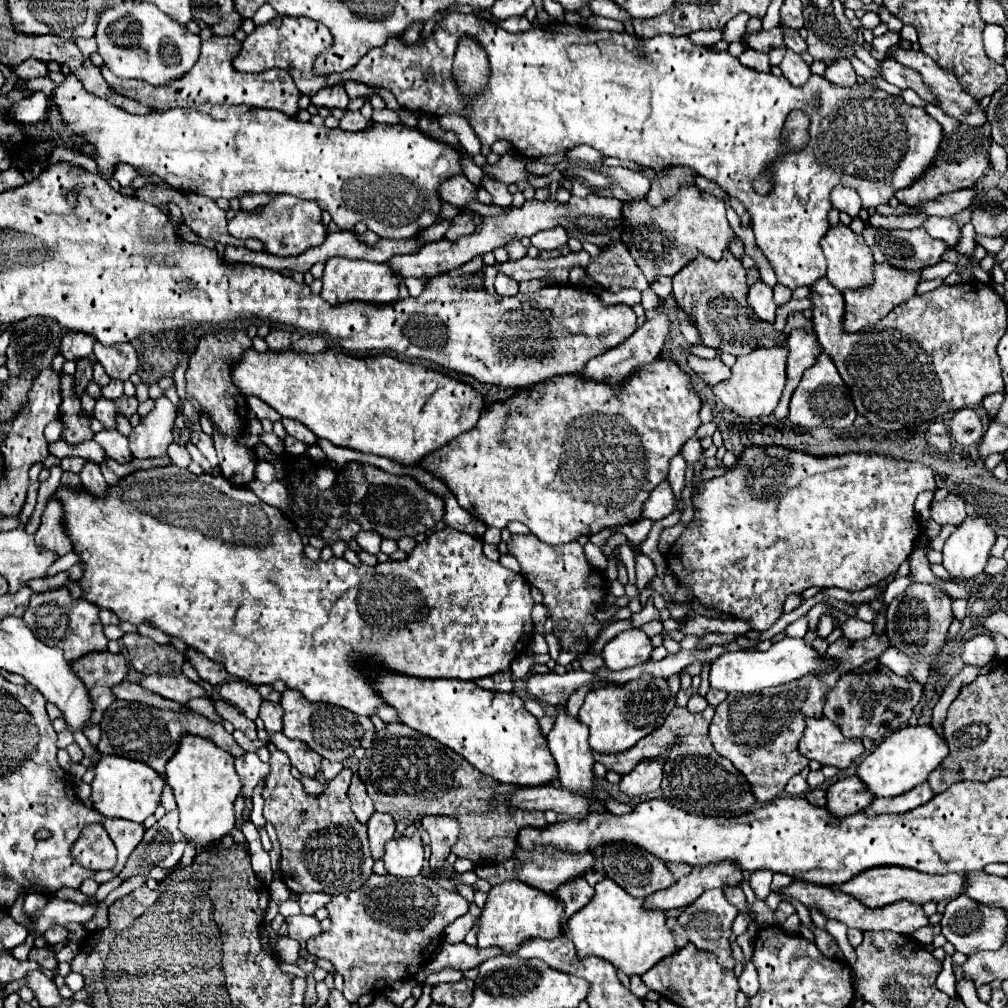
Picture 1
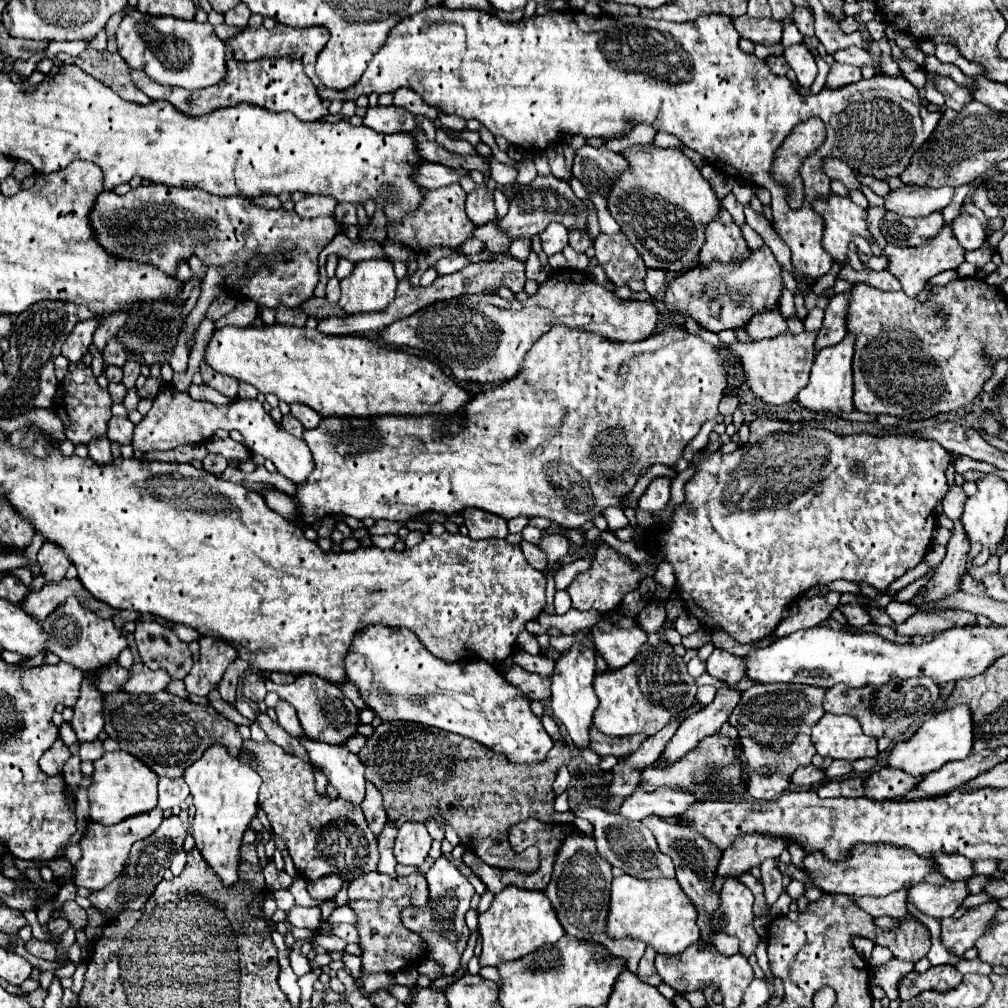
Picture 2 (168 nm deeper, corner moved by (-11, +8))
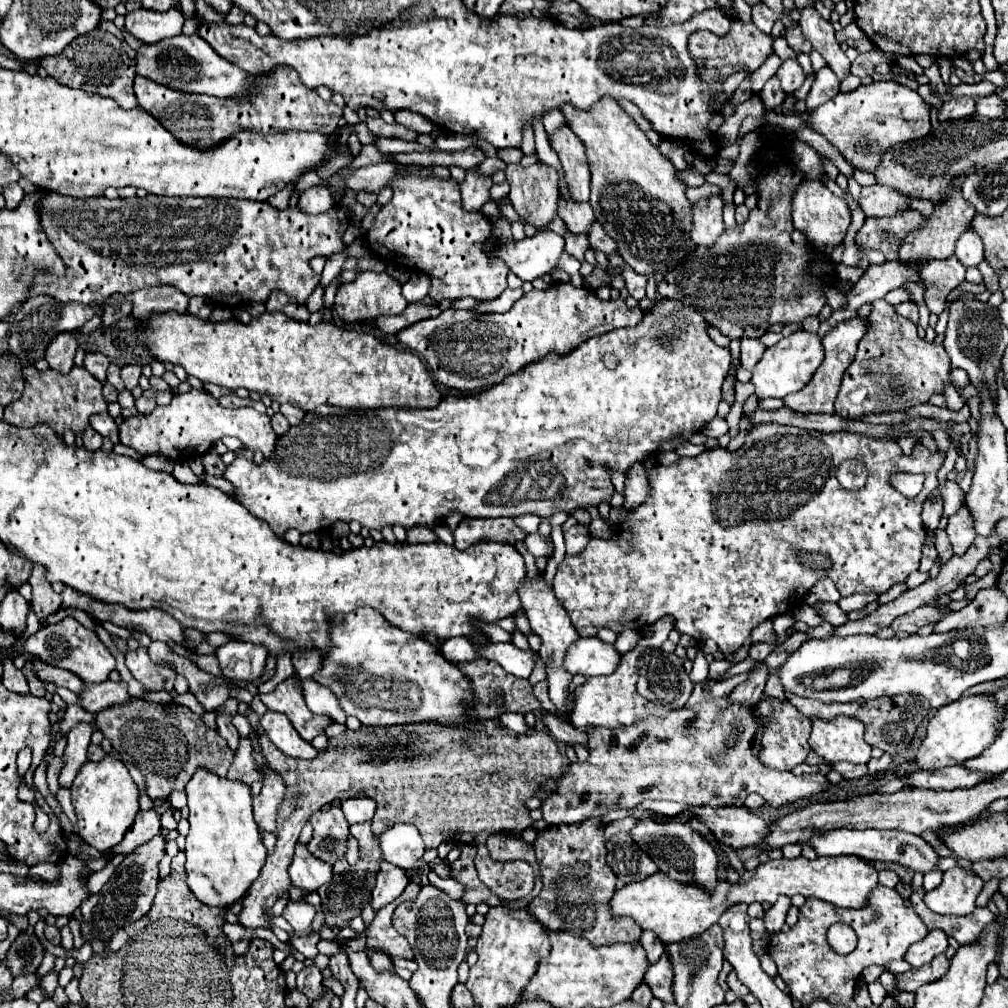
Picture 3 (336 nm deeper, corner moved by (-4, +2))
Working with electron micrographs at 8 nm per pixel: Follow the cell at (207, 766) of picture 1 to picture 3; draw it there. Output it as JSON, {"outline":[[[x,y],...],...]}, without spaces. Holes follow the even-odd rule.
{"outline":[[[198,770],[186,784],[186,794],[190,808],[190,832],[186,836],[188,886],[208,906],[230,906],[246,894],[266,862],[266,848],[252,816],[252,790],[248,784]]]}

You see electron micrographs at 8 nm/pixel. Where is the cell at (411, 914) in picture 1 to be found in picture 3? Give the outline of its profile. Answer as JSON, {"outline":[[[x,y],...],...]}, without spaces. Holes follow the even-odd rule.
{"outline":[[[410,882],[394,902],[382,906],[382,910],[376,912],[374,920],[366,928],[366,944],[370,948],[382,948],[390,958],[412,958],[412,950],[406,938],[392,928],[392,912],[396,910],[398,904],[410,900],[410,896],[416,896],[418,892],[420,892],[420,884]]]}

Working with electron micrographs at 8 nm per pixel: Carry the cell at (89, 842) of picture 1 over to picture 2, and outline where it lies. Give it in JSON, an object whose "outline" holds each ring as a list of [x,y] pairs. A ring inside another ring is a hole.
{"outline":[[[115,750],[105,752],[99,760],[93,762],[93,780],[87,788],[89,792],[89,806],[91,806],[91,820],[99,824],[117,824],[129,816],[149,812],[157,806],[157,780],[159,776],[145,768],[135,756]]]}

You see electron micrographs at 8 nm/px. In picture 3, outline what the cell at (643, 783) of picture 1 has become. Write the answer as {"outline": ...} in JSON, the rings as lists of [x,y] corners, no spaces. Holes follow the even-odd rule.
{"outline":[[[762,666],[758,668],[746,682],[742,682],[740,686],[736,686],[732,692],[730,692],[730,702],[732,704],[752,704],[754,702],[760,702],[762,698],[762,690],[764,690],[764,684],[768,680],[768,668]]]}

